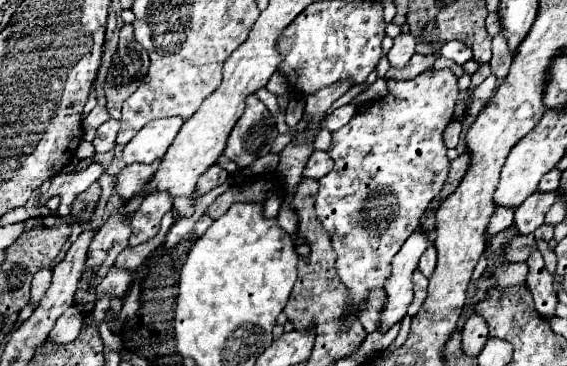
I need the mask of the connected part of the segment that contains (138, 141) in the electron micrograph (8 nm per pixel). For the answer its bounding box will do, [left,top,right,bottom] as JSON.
[123,117,183,165]

